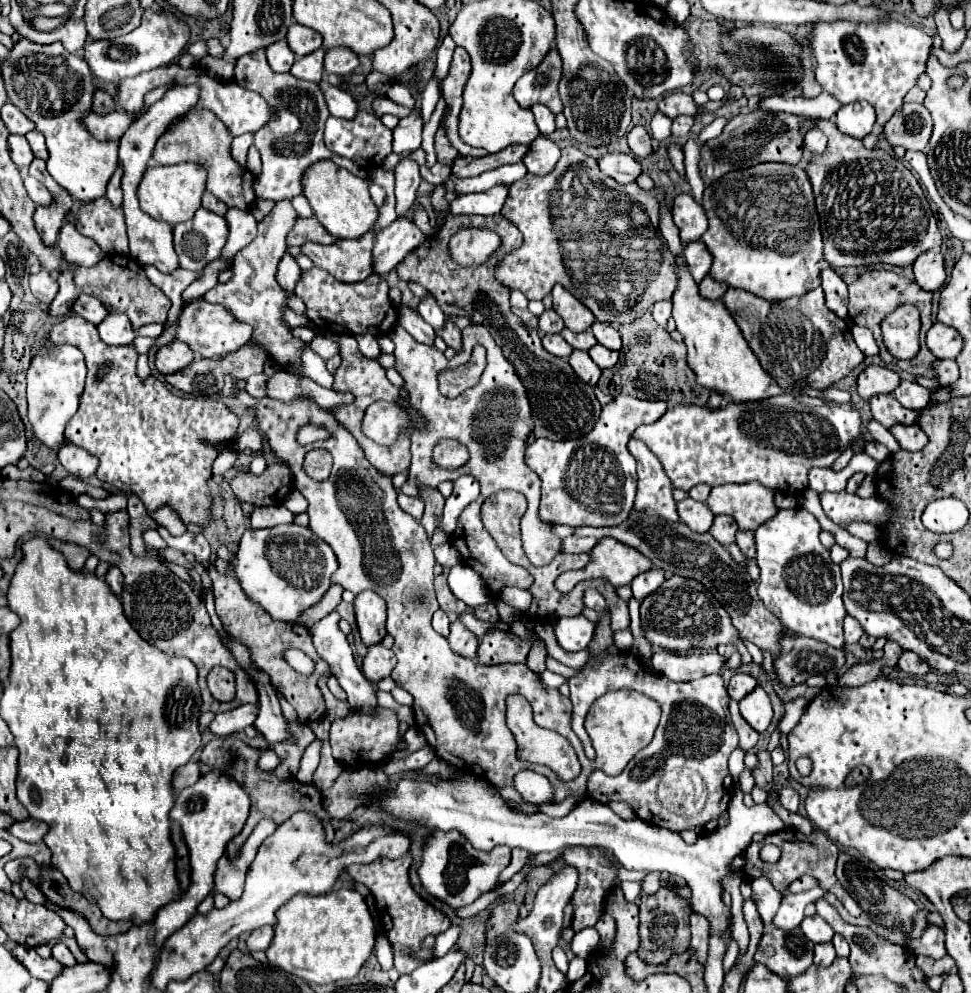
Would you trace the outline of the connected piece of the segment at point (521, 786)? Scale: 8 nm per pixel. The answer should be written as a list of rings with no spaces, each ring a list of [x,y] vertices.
[[[527,769],[519,771],[515,775],[515,789],[529,803],[551,803],[553,801],[553,791],[551,791],[549,781],[535,771],[527,771]]]

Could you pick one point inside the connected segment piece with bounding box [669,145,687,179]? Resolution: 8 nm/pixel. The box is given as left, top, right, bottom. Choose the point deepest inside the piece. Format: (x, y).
(675, 153)

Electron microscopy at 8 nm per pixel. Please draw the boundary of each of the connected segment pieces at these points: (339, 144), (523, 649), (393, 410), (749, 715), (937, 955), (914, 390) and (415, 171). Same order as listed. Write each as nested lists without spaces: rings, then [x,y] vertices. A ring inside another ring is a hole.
[[[357,111],[355,119],[339,119],[329,117],[325,123],[325,145],[331,153],[337,153],[339,157],[347,157],[353,163],[357,163],[361,169],[369,171],[385,161],[385,157],[391,153],[391,131],[367,111]]]
[[[491,631],[479,645],[477,661],[483,665],[527,663],[529,649],[529,641],[523,641],[517,635],[511,635],[507,631]]]
[[[373,403],[363,417],[363,433],[379,445],[391,445],[403,425],[411,425],[407,411],[393,403]]]
[[[755,687],[753,693],[749,693],[749,697],[739,701],[739,709],[743,719],[759,733],[763,733],[771,719],[773,719],[773,709],[771,709],[771,701],[767,697],[767,693],[763,691],[763,687]]]
[[[927,923],[927,927],[923,929],[923,935],[919,939],[913,939],[909,949],[919,955],[929,955],[933,959],[941,959],[947,951],[945,951],[945,933],[943,927],[935,925],[935,923]]]
[[[901,381],[893,393],[895,399],[909,409],[923,409],[929,403],[929,389],[921,387],[917,381]]]
[[[403,159],[395,167],[395,195],[397,195],[397,215],[403,215],[409,211],[409,207],[415,201],[417,187],[421,183],[419,177],[419,165],[413,159]]]

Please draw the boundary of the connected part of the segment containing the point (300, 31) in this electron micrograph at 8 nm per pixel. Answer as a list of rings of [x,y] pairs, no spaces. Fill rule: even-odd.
[[[293,23],[289,27],[289,33],[287,33],[287,43],[291,47],[291,51],[297,55],[297,57],[303,57],[303,55],[309,55],[313,53],[315,49],[321,47],[323,39],[317,31],[305,27],[305,25],[299,25],[299,23]]]

